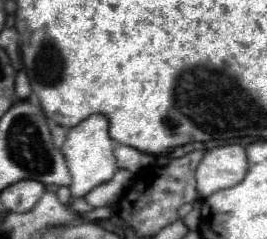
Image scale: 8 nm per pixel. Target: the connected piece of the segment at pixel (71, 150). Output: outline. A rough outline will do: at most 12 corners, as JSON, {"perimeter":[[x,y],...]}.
{"perimeter":[[94,113],[62,145],[72,197],[118,169],[106,115]]}

